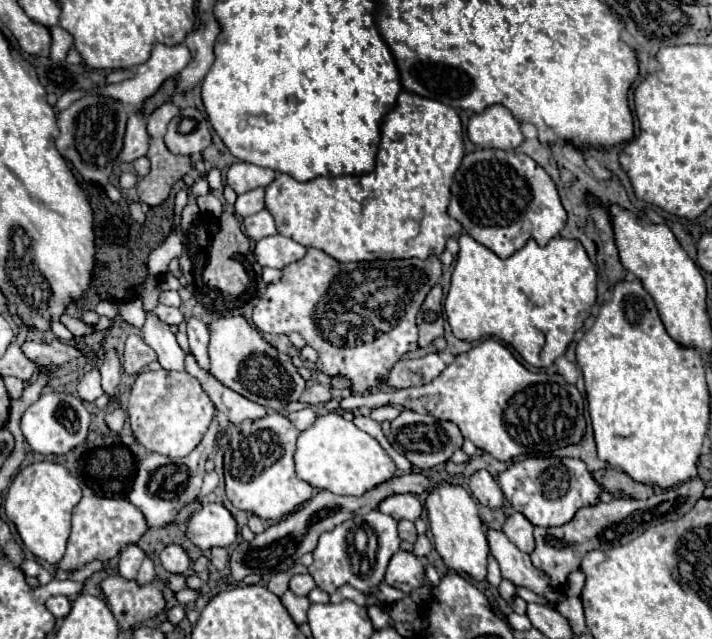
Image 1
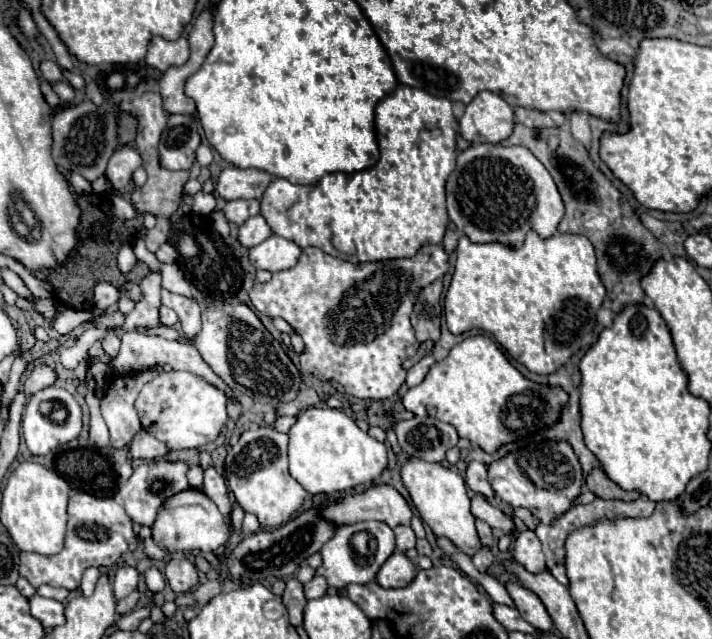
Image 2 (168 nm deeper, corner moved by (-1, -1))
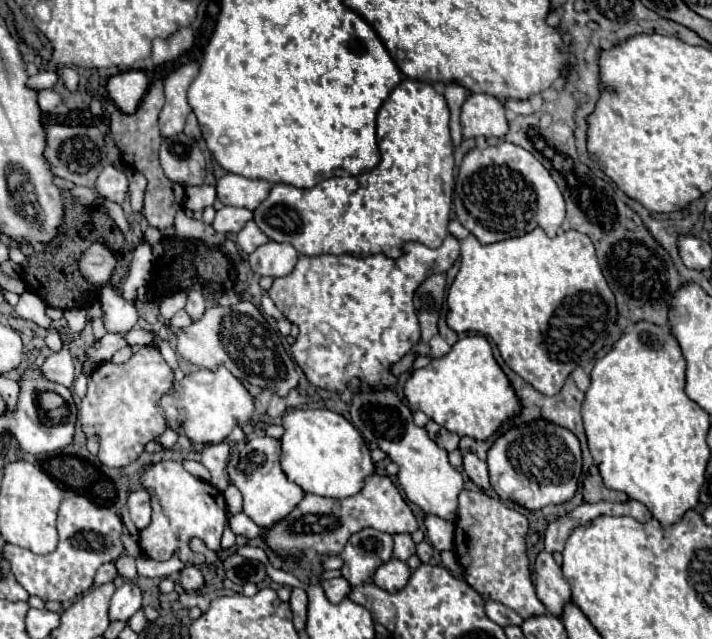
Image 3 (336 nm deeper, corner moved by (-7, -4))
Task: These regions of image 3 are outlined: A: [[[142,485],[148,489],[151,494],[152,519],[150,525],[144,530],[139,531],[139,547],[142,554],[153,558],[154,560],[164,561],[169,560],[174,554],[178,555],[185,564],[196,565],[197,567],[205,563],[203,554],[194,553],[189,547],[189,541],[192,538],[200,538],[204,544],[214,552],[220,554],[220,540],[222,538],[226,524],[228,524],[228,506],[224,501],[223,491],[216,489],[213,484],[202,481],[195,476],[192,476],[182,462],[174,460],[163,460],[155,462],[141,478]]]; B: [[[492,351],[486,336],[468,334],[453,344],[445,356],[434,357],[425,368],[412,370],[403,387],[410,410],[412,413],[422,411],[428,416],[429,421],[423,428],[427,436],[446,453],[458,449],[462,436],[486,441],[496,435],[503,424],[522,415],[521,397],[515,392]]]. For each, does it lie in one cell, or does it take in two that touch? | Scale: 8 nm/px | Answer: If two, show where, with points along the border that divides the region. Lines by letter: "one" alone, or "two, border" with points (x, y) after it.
A: one
B: two, border (429, 420), (432, 419), (455, 431), (460, 437)

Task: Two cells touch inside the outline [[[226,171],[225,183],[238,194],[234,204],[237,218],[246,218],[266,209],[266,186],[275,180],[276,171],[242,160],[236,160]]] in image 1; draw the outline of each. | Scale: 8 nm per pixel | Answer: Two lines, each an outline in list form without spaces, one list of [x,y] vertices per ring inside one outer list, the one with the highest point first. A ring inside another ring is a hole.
[[[236,160],[226,171],[225,183],[231,186],[238,195],[254,188],[263,187],[266,189],[266,186],[269,186],[277,175],[274,170],[262,168],[262,166],[256,166],[242,160]]]
[[[260,187],[238,195],[234,204],[237,218],[246,218],[246,216],[257,214],[260,210],[266,209],[265,193],[266,189]]]

